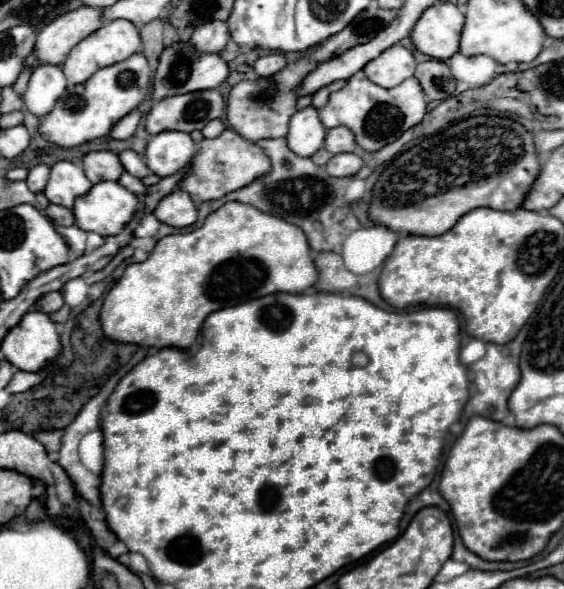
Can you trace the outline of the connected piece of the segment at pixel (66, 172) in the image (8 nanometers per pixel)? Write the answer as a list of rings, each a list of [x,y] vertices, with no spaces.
[[[59,161],[51,167],[51,177],[45,187],[45,195],[51,203],[71,209],[75,199],[89,193],[91,187],[91,181],[85,177],[79,165],[71,161]]]

